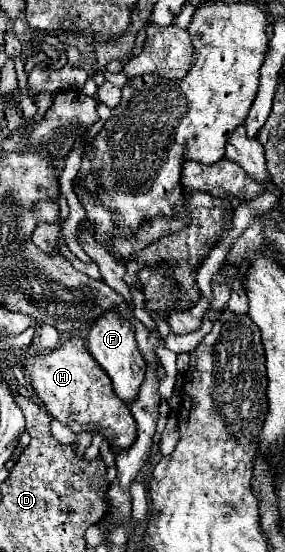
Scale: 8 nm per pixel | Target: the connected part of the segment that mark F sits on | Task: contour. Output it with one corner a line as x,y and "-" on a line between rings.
114,310
104,314
90,328
88,350
94,356
94,360
102,366
102,370
110,376
112,388
118,394
118,398
122,398
122,402
126,402
126,404
134,402
138,396
138,390
144,382
144,370
146,370
144,358
142,358
142,354
136,346
136,340
134,340
134,326

